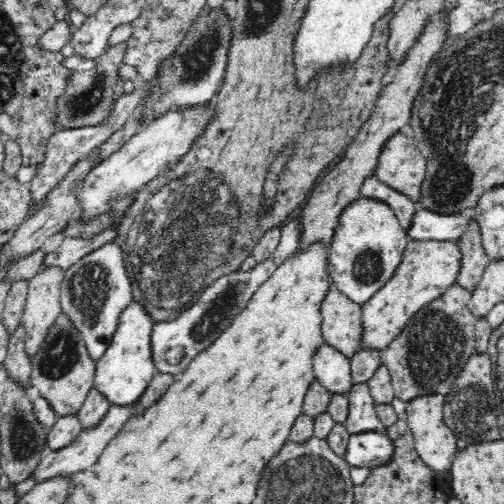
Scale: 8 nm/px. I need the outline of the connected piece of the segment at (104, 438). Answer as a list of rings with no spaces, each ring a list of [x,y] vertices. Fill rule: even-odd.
[[[138,402],[131,405],[116,405],[112,403],[101,422],[95,427],[82,429],[80,434],[72,441],[72,444],[58,450],[52,450],[47,446],[42,452],[42,460],[40,460],[32,475],[40,482],[58,475],[73,476],[74,473],[89,469],[100,458],[110,440],[122,430],[122,426],[139,411]]]

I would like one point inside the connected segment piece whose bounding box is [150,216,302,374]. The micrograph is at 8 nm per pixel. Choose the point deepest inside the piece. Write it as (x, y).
(175, 342)

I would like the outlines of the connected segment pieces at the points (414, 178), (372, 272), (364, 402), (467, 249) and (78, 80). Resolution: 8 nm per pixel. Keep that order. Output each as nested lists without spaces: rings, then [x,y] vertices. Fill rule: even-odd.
[[[396,132],[392,139],[382,148],[383,152],[378,158],[378,165],[374,174],[383,183],[390,185],[394,190],[409,196],[417,203],[420,194],[422,194],[422,182],[426,172],[426,158],[417,148],[415,140],[411,136],[406,136],[401,132]]]
[[[362,196],[354,200],[342,212],[328,246],[328,272],[334,288],[356,304],[366,304],[394,276],[409,241],[386,203]]]
[[[367,382],[353,384],[347,397],[349,398],[348,418],[344,423],[350,434],[382,428],[380,417],[376,412],[376,404]]]
[[[472,221],[468,230],[456,239],[456,243],[462,251],[460,272],[458,272],[456,282],[472,292],[478,286],[478,282],[482,280],[482,274],[491,261],[484,250],[478,222]]]
[[[126,41],[108,46],[96,59],[94,69],[72,72],[66,93],[57,99],[57,114],[52,120],[56,130],[99,125],[108,118],[112,113],[114,102],[118,98],[113,90],[120,83],[118,68],[124,62],[126,50],[128,50]]]

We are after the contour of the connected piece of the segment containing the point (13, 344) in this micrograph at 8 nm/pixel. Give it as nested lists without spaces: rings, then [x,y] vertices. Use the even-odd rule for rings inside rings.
[[[21,322],[9,337],[9,348],[4,365],[6,365],[8,375],[12,379],[16,379],[18,385],[29,388],[32,385],[30,380],[32,363],[30,355],[26,351],[24,340],[26,340],[26,329],[24,329],[24,325]]]

